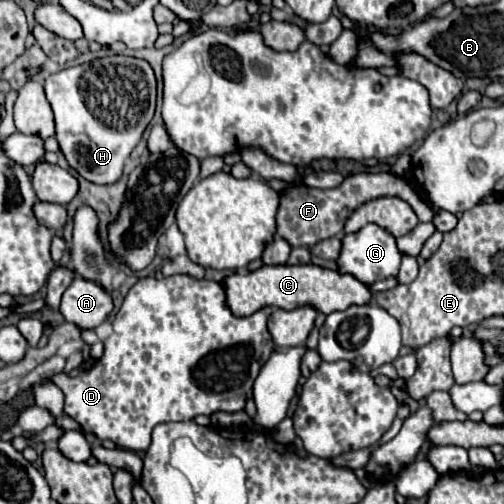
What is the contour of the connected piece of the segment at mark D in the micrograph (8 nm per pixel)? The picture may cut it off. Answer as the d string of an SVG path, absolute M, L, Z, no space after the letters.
M170 275L170 277L164 277L164 279L154 279L154 277L146 277L146 279L140 279L126 295L120 311L116 313L114 321L112 321L112 329L114 333L104 341L104 355L102 359L98 359L88 371L76 375L76 377L68 377L66 373L56 373L50 381L54 385L58 385L64 395L66 395L66 403L64 403L64 411L66 415L70 415L72 419L76 419L84 431L90 431L94 433L100 441L104 439L110 439L114 441L118 447L122 449L130 449L130 451L146 451L150 447L150 435L152 435L152 429L158 425L158 423L170 423L170 421L192 421L196 415L212 415L212 413L218 413L218 411L226 411L226 413L238 413L238 411L244 411L246 407L246 401L252 397L252 385L254 385L254 379L258 377L262 365L266 363L266 357L270 357L270 353L274 351L274 341L270 337L270 331L266 327L268 323L268 317L270 317L272 309L270 307L264 307L260 311L256 311L254 315L250 317L234 317L230 313L230 309L226 307L226 299L224 299L224 289L220 283L216 281L206 281L206 279L194 279L194 277L188 277L188 275Z

